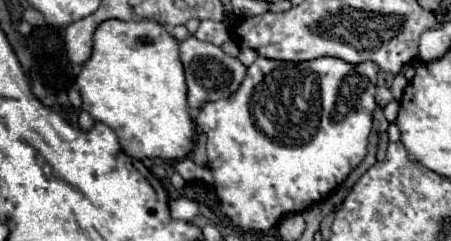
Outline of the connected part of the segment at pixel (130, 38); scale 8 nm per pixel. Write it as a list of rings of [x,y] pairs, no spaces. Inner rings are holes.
[[[115,18],[103,20],[93,34],[93,52],[91,52],[89,60],[81,64],[81,70],[75,78],[75,82],[79,88],[81,100],[83,100],[81,110],[89,112],[95,122],[103,122],[109,128],[113,128],[115,134],[119,136],[119,142],[121,142],[121,148],[125,150],[125,154],[129,154],[133,158],[163,158],[163,160],[183,160],[189,156],[189,152],[193,148],[193,140],[191,140],[193,138],[193,120],[187,112],[187,86],[185,86],[185,76],[183,76],[183,64],[179,60],[179,42],[159,22],[153,22],[153,20],[149,20],[149,22],[133,22],[133,20],[123,22],[123,20],[115,20]]]

